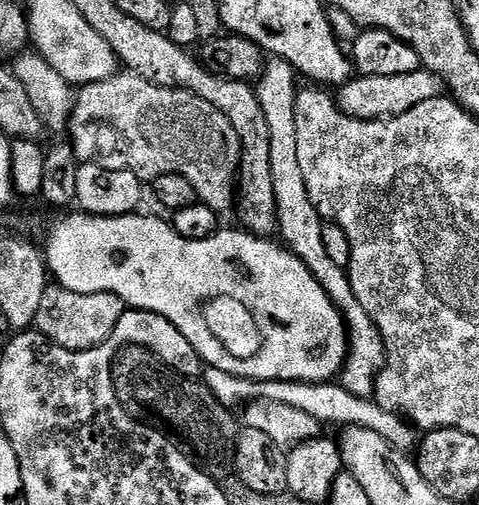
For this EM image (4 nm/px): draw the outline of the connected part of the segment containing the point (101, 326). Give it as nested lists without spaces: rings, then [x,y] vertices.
[[[52,285],[42,293],[42,305],[38,305],[34,327],[62,349],[85,351],[102,345],[102,341],[106,341],[116,332],[119,318],[125,310],[125,303],[117,295],[74,293],[59,285]]]

